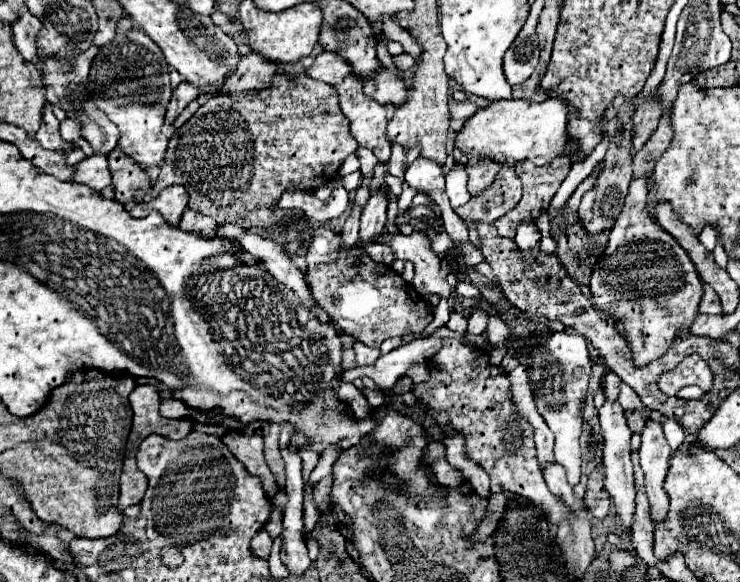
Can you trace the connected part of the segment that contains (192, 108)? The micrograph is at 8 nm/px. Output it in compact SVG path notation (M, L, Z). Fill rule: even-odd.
M195 99L195 101L191 101L191 103L189 103L189 105L183 109L183 113L181 113L181 115L175 119L175 123L173 123L173 125L175 125L175 127L185 125L185 123L187 123L187 121L193 117L193 113L195 113L197 109L199 109L199 101Z

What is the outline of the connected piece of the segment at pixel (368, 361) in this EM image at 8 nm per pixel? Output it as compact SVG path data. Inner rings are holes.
M355 339L355 345L353 345L353 351L355 351L355 363L357 367L361 365L373 365L379 357L379 349L367 349L361 341Z

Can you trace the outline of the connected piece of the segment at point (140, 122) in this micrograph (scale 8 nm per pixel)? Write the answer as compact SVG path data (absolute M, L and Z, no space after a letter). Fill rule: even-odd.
M131 29L125 35L115 35L115 39L111 43L107 43L105 47L101 47L97 57L93 59L87 89L89 89L95 105L119 127L121 137L119 137L117 147L125 155L129 155L135 163L139 163L141 167L159 165L163 161L163 155L167 149L167 137L161 133L161 127L163 127L163 119L165 119L165 109L167 109L171 93L173 93L169 87L169 65L163 59L163 53L159 51L159 47L143 31L137 31L137 29Z

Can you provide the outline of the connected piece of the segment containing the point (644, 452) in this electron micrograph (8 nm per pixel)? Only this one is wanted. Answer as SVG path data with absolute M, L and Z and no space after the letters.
M649 421L645 431L641 433L641 447L639 447L641 469L645 473L645 491L649 497L651 519L653 523L663 523L669 511L669 495L663 489L669 461L671 461L671 447L665 441L663 429L659 423Z

